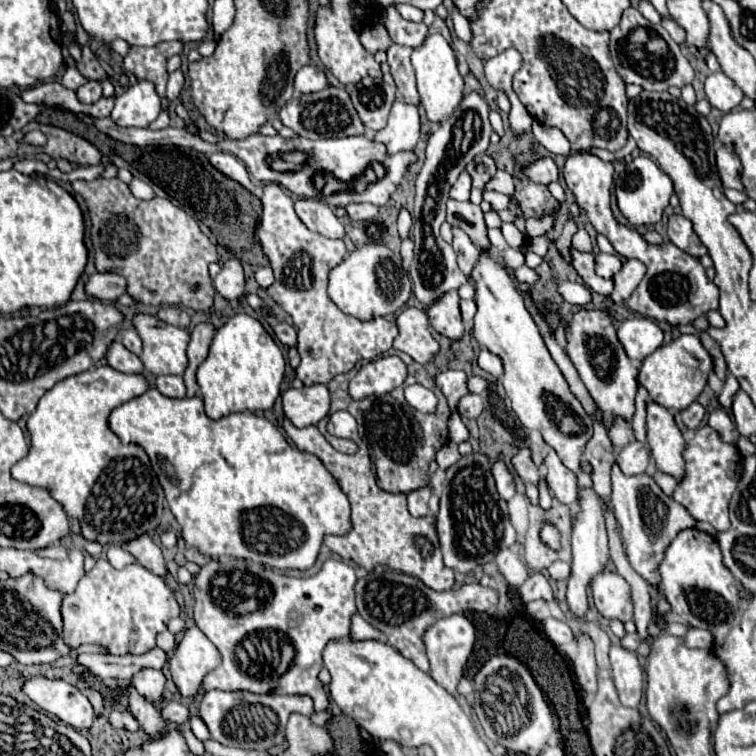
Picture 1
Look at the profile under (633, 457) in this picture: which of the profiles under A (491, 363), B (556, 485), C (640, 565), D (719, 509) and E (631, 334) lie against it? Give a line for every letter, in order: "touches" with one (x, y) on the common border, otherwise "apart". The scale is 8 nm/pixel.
A: apart
B: apart
C: touches (628, 475)
D: apart
E: apart

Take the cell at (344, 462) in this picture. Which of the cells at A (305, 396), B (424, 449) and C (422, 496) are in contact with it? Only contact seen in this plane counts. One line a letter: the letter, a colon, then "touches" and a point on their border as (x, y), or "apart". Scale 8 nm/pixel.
A: touches (296, 425)
B: touches (374, 470)
C: touches (411, 513)

